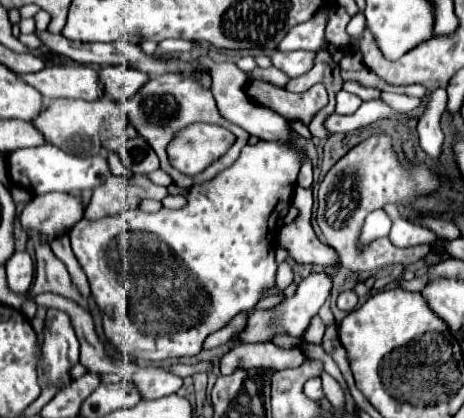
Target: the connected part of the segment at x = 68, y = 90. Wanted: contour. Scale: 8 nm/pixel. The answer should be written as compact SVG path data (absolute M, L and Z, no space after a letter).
M74 61L66 65L46 66L37 73L19 75L21 81L35 87L45 99L85 99L95 101L101 97L99 73L93 67L85 67Z

